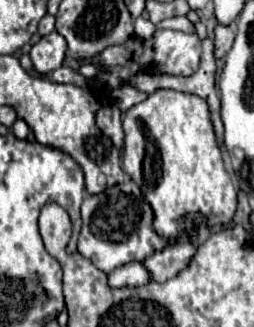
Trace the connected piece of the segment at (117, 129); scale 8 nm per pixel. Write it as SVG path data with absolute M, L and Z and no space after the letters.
M104 106L96 112L98 128L112 140L112 144L122 150L124 148L124 130L122 130L122 112L116 106Z

